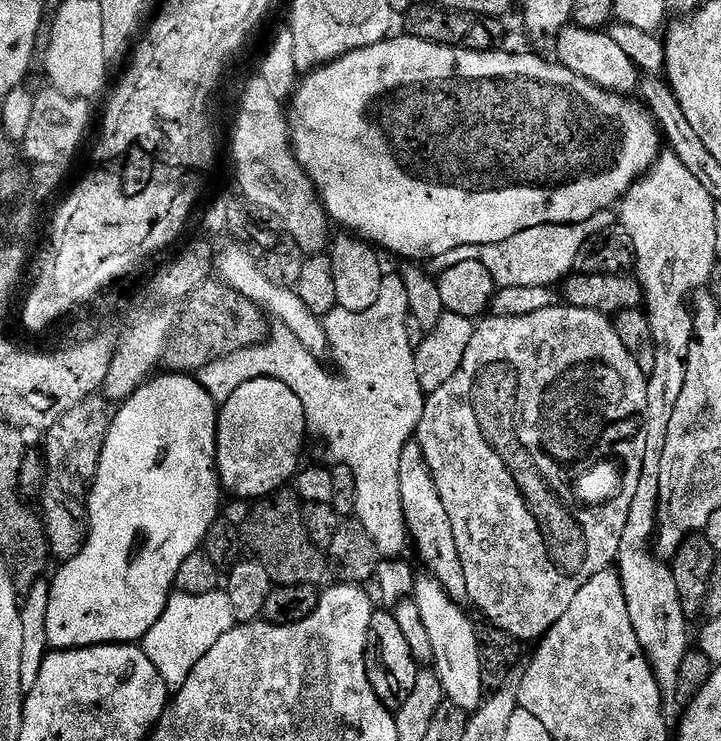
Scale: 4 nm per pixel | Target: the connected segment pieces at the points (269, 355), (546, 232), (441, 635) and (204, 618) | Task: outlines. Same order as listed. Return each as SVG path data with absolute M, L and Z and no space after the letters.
M392 274L385 275L378 298L374 302L374 306L370 306L370 310L362 310L361 312L351 312L345 308L337 306L329 316L323 317L324 333L328 335L328 347L330 349L330 357L334 363L340 367L340 376L344 380L335 380L326 369L320 365L321 361L312 353L306 350L306 346L302 346L302 342L298 342L298 338L294 338L294 334L288 328L276 326L271 329L270 335L263 344L255 344L244 350L238 350L229 356L218 358L214 362L210 362L198 374L200 385L206 390L206 394L210 394L210 398L216 401L217 405L224 404L230 394L234 394L234 390L238 390L238 386L246 386L246 382L254 382L258 378L274 378L278 382L286 382L286 386L290 386L290 390L294 390L294 394L298 394L298 399L302 402L302 410L306 414L306 422L308 423L308 432L316 435L322 443L328 447L328 452L333 456L336 464L344 464L354 474L356 479L356 509L355 519L360 521L362 526L366 526L366 534L370 534L370 538L374 538L374 546L378 550L381 558L400 558L405 555L404 547L409 547L410 537L408 527L404 521L404 511L402 510L402 494L398 490L398 466L402 462L402 450L417 435L420 419L424 413L424 402L426 394L422 390L422 386L418 382L418 374L416 373L416 354L410 346L410 342L406 338L406 322L410 313L408 311L408 299L406 298L406 286L404 285L403 275Z
M615 211L595 212L589 220L580 224L547 224L534 226L530 230L522 230L522 234L514 234L514 238L506 238L506 242L497 244L463 244L441 256L434 256L430 261L433 273L439 274L450 266L458 266L458 262L482 262L492 276L492 280L500 288L506 286L556 286L575 269L578 250L595 232L611 228L617 223Z
M420 574L415 577L410 596L415 600L419 613L422 614L423 625L430 636L433 647L434 671L440 679L447 703L458 706L469 714L476 711L486 699L482 686L482 658L480 643L476 637L477 625L472 624L465 609L456 604L446 594L446 590L433 576Z
M217 590L208 594L188 594L177 591L168 597L166 610L162 610L162 618L150 626L144 635L142 647L146 658L154 662L154 670L162 674L162 682L166 682L169 690L180 688L190 678L190 670L206 658L210 646L222 638L231 628L236 627L234 610L230 610L230 598L227 591Z

